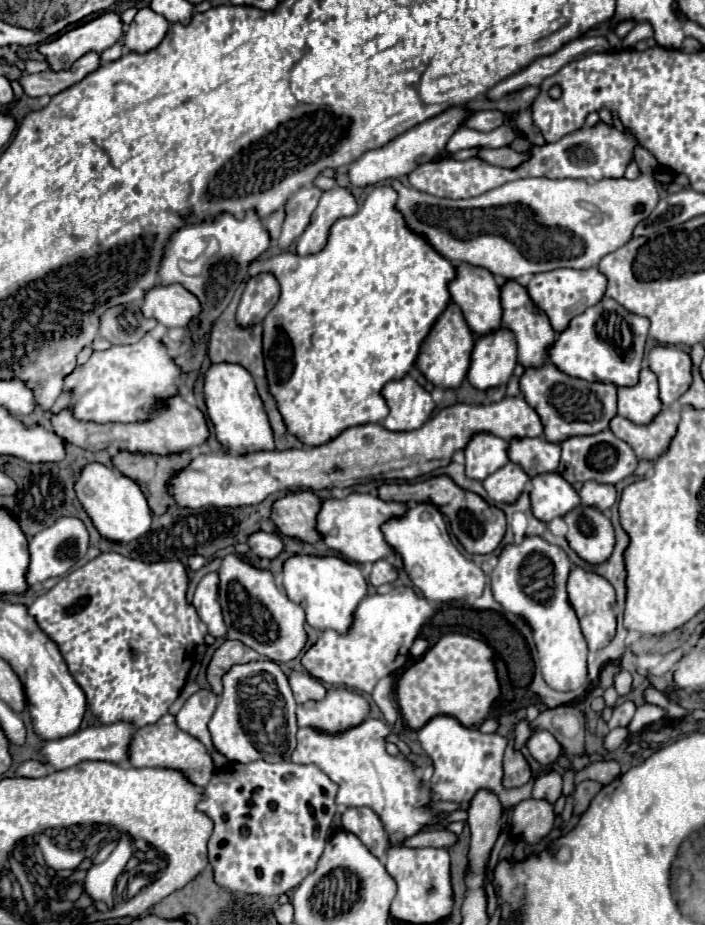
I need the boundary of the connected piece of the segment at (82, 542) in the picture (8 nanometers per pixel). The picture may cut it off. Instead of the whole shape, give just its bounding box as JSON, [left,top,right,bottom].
[28,516,88,584]

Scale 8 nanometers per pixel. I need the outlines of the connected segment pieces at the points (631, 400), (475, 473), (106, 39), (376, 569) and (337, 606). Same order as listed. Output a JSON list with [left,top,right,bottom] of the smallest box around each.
[[618,368,662,424],[466,436,508,480],[38,12,124,70],[370,560,398,586],[284,556,368,634]]

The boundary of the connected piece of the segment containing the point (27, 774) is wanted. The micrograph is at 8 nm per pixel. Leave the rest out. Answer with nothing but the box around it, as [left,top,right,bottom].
[14,760,54,778]

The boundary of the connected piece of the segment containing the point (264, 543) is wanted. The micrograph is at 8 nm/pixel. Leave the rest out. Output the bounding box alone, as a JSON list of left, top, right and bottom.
[248,532,282,560]

